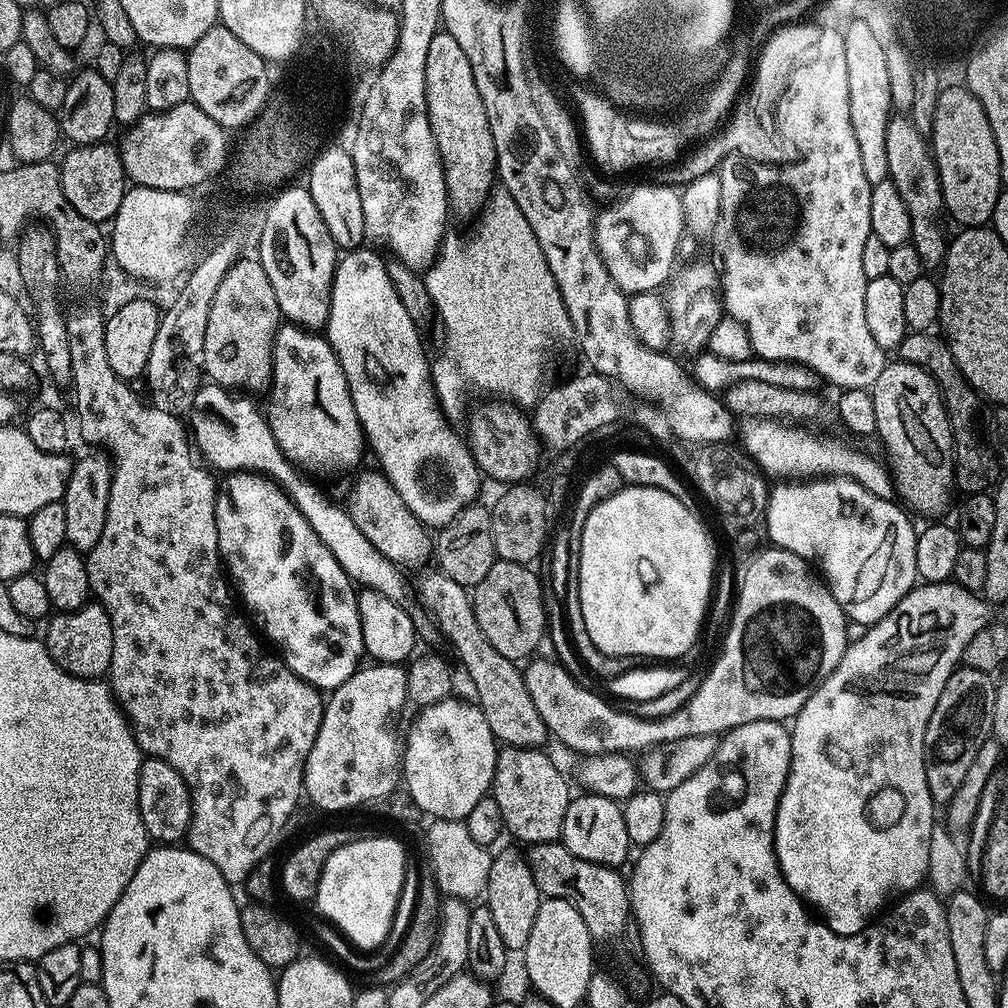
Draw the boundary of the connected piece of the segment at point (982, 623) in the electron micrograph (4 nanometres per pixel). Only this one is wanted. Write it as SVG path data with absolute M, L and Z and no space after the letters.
M921 583L902 597L894 606L894 610L890 610L890 614L883 616L877 624L871 625L865 631L868 632L865 636L860 636L857 640L855 637L849 643L836 669L822 681L818 690L814 690L814 694L791 721L792 761L788 771L788 781L784 784L783 794L780 795L780 805L776 808L776 861L780 864L780 873L784 876L784 881L790 885L805 905L813 909L816 907L821 912L819 915L823 923L827 924L830 930L834 930L834 934L843 936L858 934L863 928L869 927L873 919L871 916L884 903L885 905L889 903L888 895L891 892L907 894L923 885L920 883L925 883L928 875L928 838L934 827L934 821L932 821L934 801L926 782L924 746L926 726L930 722L930 714L934 714L934 706L938 706L938 698L946 682L964 659L968 636L964 634L960 636L960 628L968 627L968 630L972 632L982 630L987 624L993 623L992 608L993 605L979 595L967 596L964 588L958 583Z

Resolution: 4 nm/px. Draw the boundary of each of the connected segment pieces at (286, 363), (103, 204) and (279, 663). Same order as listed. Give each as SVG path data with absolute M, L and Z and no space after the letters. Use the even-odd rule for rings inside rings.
M293 322L281 323L276 328L272 339L272 372L267 392L268 424L285 456L296 462L300 461L300 458L306 458L314 464L323 459L330 460L342 468L352 468L359 462L360 440L362 444L360 419L356 417L352 405L346 374L342 374L342 366L323 335Z
M101 142L94 145L81 145L71 149L64 162L60 164L61 180L63 182L63 194L67 198L68 204L76 213L82 214L88 221L99 224L111 221L117 214L118 207L122 204L122 198L128 189L128 179L124 172L123 155L119 149L112 148L111 143Z
M96 312L67 313L71 365L73 366L73 384L71 391L76 392L76 412L80 418L80 436L88 446L106 446L114 444L120 457L115 457L112 471L112 485L109 492L109 506L106 508L106 522L102 529L102 536L97 545L86 553L88 566L88 587L91 595L103 604L111 616L114 630L114 646L112 647L112 666L110 669L111 687L116 698L122 705L125 713L134 725L136 740L140 749L149 757L165 760L180 774L182 774L192 789L192 826L186 837L187 847L193 852L205 856L226 878L230 886L243 885L244 879L258 866L258 862L269 859L272 847L280 836L280 831L288 824L292 811L296 808L300 796L302 800L302 781L304 778L304 763L316 741L320 723L324 717L325 701L321 693L312 685L305 683L299 676L295 676L279 655L267 652L260 645L261 637L252 633L250 625L244 621L242 613L236 609L232 601L233 589L226 579L225 569L222 567L220 547L218 546L218 530L216 529L216 498L218 495L217 477L199 459L192 460L189 441L186 439L185 429L168 412L160 408L146 408L139 398L131 392L129 381L122 380L111 369L106 354L105 317Z

